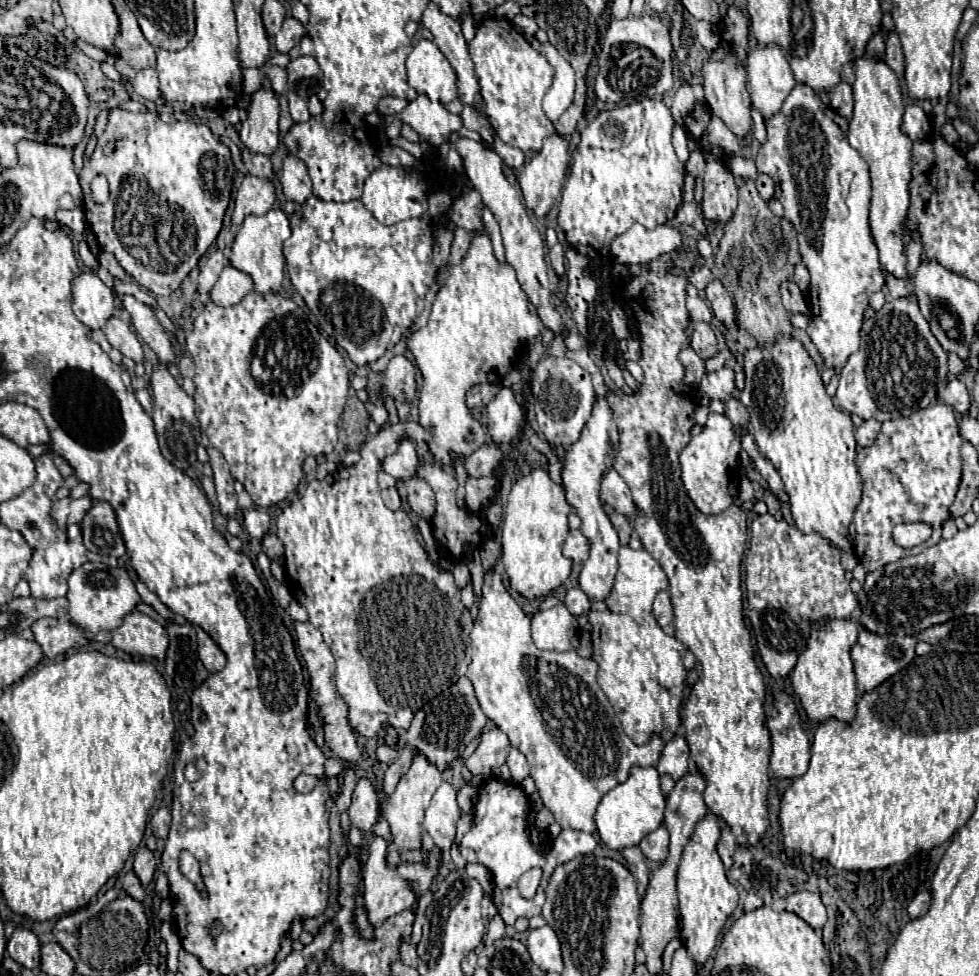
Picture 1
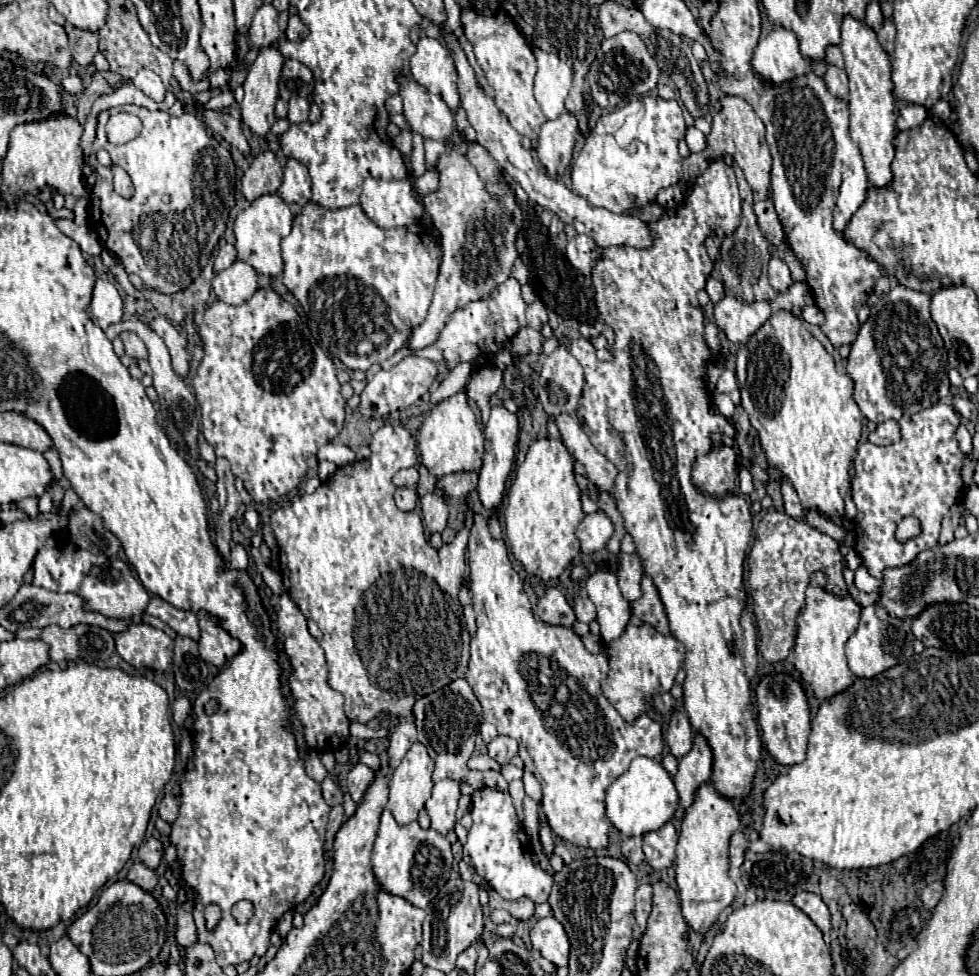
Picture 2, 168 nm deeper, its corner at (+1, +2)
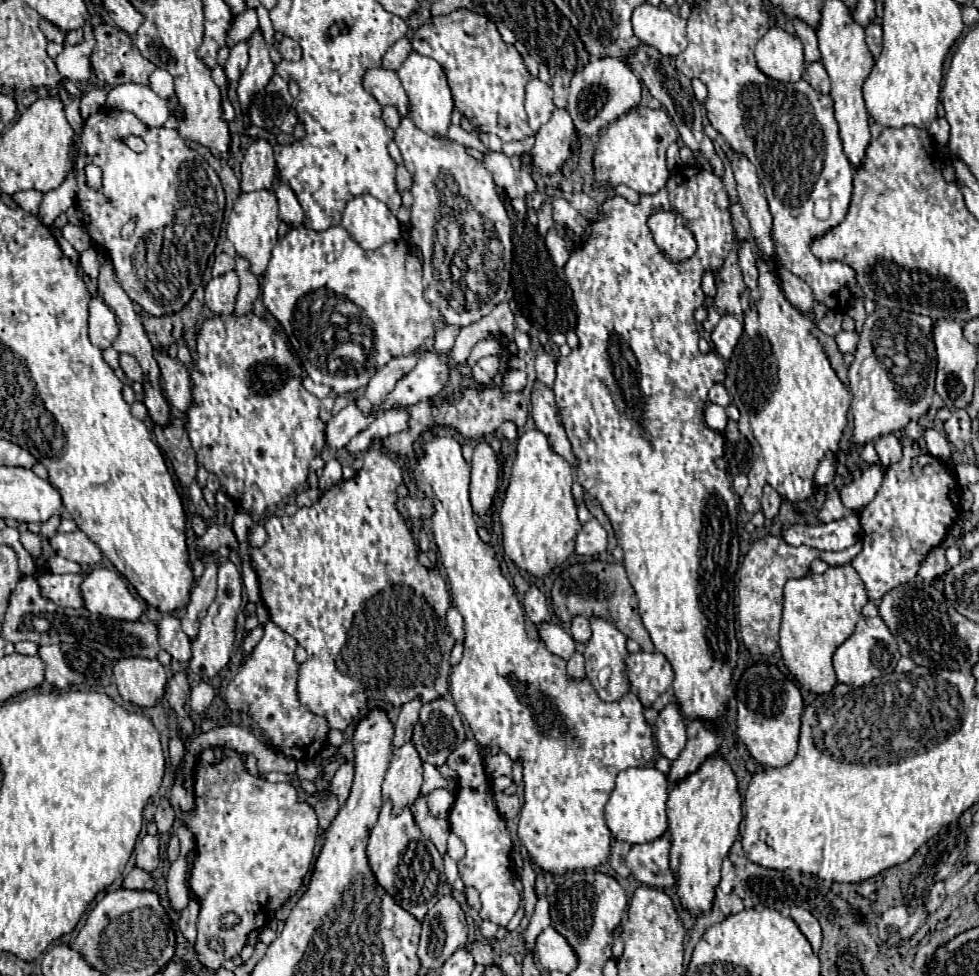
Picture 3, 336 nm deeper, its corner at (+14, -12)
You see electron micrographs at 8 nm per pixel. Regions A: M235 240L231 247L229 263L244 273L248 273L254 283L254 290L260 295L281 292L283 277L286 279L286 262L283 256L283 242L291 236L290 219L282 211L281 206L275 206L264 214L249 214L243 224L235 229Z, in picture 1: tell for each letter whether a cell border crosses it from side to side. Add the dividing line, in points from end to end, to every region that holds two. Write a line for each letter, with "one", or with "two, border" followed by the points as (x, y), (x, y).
A: one

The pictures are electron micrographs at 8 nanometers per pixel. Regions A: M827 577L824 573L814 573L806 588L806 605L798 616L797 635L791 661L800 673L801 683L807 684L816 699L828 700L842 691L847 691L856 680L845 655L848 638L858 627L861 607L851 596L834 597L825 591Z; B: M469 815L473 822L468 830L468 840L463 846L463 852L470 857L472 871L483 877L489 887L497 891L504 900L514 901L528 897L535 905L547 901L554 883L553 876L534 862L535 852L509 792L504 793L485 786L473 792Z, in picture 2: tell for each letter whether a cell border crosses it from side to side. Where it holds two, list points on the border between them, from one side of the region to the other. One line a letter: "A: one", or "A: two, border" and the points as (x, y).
A: one
B: one

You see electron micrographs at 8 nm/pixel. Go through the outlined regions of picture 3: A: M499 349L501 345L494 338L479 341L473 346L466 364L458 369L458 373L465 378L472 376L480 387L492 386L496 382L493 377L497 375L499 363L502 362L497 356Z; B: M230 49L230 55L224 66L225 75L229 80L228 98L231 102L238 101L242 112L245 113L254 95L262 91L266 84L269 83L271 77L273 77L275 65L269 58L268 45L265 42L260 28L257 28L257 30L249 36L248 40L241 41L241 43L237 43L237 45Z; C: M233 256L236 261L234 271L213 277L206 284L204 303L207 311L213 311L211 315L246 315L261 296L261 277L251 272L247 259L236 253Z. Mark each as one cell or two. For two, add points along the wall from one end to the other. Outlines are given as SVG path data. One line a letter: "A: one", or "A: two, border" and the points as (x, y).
A: two, border (496, 355), (491, 353), (481, 357), (470, 368), (472, 375)
B: two, border (247, 40), (248, 60), (240, 73), (235, 90), (238, 100)
C: two, border (234, 269), (239, 285), (232, 310), (233, 313)

